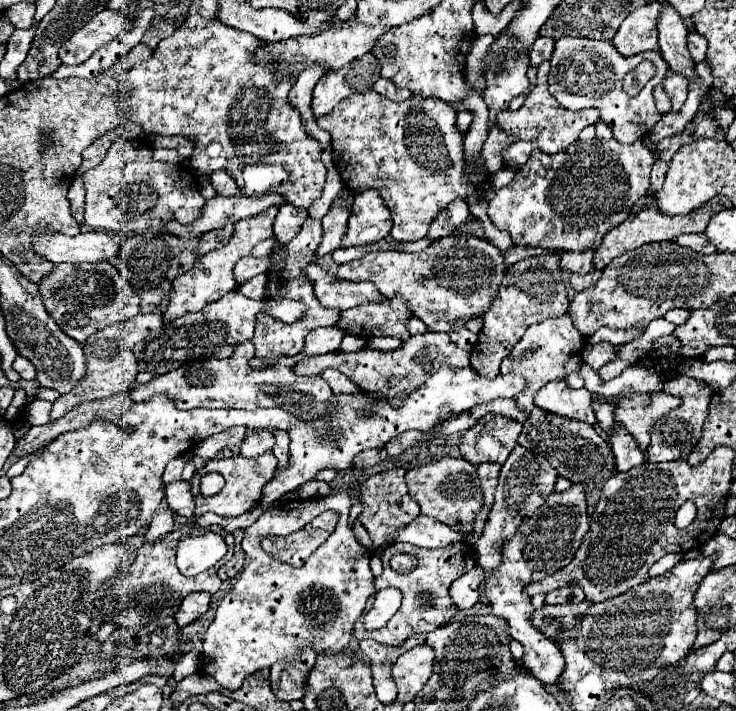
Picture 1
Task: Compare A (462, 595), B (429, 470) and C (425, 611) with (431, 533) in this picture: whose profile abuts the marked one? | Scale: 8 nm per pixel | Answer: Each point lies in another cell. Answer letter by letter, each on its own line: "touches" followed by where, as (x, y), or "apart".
A: apart
B: touches (443, 523)
C: touches (426, 547)

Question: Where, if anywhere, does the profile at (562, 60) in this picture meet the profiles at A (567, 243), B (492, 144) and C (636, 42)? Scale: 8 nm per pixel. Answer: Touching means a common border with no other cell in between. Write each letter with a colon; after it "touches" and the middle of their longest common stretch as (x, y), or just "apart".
A: touches (627, 143)
B: apart
C: touches (631, 54)

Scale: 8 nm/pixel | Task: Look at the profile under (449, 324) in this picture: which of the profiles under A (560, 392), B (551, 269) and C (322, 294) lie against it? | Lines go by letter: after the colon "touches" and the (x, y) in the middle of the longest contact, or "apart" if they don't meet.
A: apart
B: touches (496, 295)
C: touches (362, 281)

